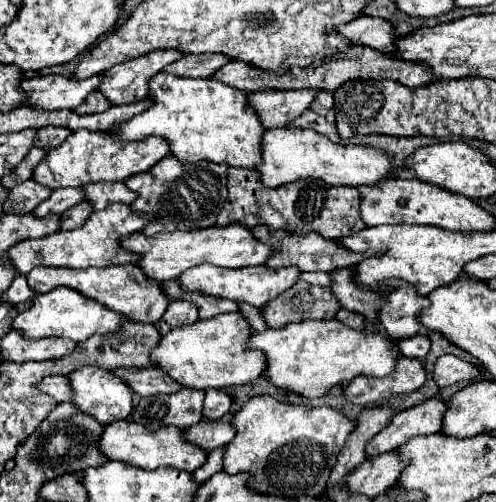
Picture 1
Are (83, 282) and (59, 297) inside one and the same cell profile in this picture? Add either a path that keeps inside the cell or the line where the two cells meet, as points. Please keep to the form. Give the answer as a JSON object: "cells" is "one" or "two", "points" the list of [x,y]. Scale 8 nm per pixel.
{"cells":"two","points":[[36,296],[47,294],[60,286],[67,286],[127,316]]}

